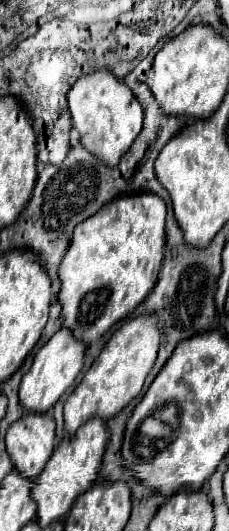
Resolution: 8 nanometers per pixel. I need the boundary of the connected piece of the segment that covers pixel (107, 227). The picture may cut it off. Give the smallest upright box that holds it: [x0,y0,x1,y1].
[58,193,166,345]

